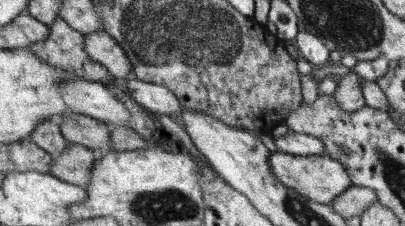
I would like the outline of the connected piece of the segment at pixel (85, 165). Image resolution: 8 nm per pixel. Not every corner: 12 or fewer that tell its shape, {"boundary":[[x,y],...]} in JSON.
{"boundary":[[69,143],[51,155],[49,175],[85,187],[97,153]]}

